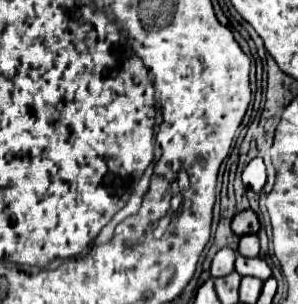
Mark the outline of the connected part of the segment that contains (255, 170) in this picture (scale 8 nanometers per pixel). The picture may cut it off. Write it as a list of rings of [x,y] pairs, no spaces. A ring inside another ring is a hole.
[[[257,156],[243,170],[243,184],[245,184],[245,188],[249,188],[253,192],[261,192],[265,182],[267,182],[267,170],[265,170],[263,158]]]

